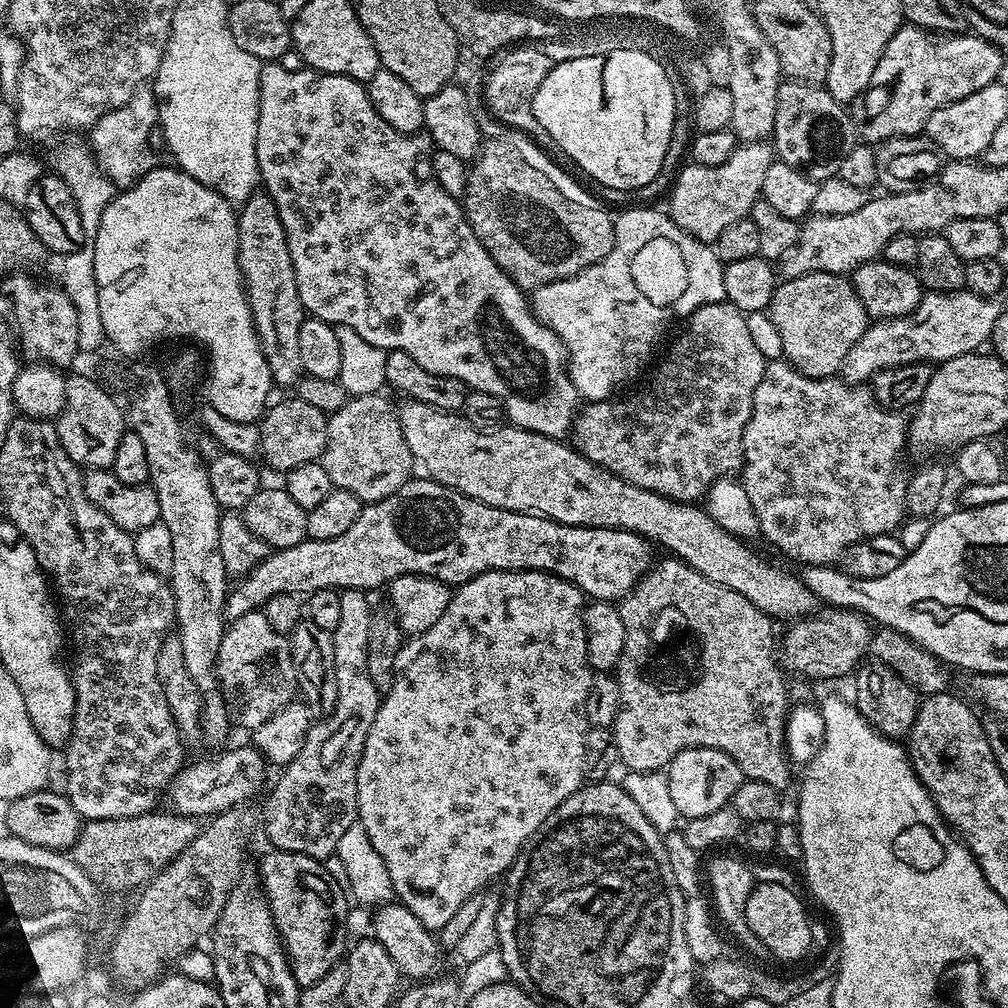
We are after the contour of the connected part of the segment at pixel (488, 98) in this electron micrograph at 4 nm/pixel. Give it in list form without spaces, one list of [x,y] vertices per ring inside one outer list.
[[[534,46],[513,47],[511,50],[505,51],[491,65],[491,68],[493,66],[492,73],[489,71],[486,76],[484,98],[487,108],[496,119],[523,132],[538,147],[544,149],[561,168],[568,170],[573,167],[571,155],[566,150],[562,150],[562,146],[558,146],[558,142],[554,142],[554,138],[550,138],[550,134],[542,126],[542,122],[538,122],[538,118],[534,118],[534,106],[532,105],[534,94],[538,94],[538,86],[542,86],[546,74],[550,74],[552,65],[553,62],[550,58],[545,54],[540,54]]]

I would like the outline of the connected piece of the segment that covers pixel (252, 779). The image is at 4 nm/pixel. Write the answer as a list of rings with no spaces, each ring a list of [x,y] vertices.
[[[245,746],[245,748],[232,748],[229,752],[221,754],[217,760],[200,760],[197,764],[189,763],[180,769],[180,773],[172,780],[166,789],[166,804],[175,815],[189,818],[215,818],[221,812],[233,811],[234,806],[240,806],[243,800],[248,800],[264,784],[264,779],[268,776],[270,765],[257,748]]]

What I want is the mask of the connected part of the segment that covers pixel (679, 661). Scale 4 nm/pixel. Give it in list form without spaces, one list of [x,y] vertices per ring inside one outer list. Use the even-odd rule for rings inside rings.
[[[667,558],[659,564],[653,563],[649,571],[638,583],[632,587],[631,592],[619,601],[618,607],[622,614],[622,622],[626,626],[626,642],[624,643],[624,654],[620,659],[618,669],[618,679],[620,681],[620,709],[616,715],[616,723],[612,725],[612,733],[618,746],[620,755],[619,763],[625,764],[628,772],[658,772],[667,769],[672,760],[682,750],[687,748],[717,748],[722,750],[727,756],[732,756],[734,762],[742,770],[742,774],[749,780],[766,782],[766,786],[787,789],[788,779],[792,772],[788,769],[788,759],[790,753],[785,748],[785,724],[790,717],[790,701],[788,698],[788,684],[784,676],[780,673],[780,668],[776,665],[777,653],[772,653],[772,624],[773,617],[766,615],[754,602],[742,598],[734,590],[722,586],[718,582],[710,582],[698,570],[694,570],[679,558]]]

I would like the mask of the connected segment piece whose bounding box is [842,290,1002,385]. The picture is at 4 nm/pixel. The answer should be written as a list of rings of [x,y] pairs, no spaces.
[[[967,290],[928,292],[908,316],[869,323],[844,359],[842,376],[847,383],[859,385],[871,381],[882,370],[914,362],[943,362],[967,352],[983,349],[991,341],[994,322],[1002,311],[995,299],[975,296]]]

